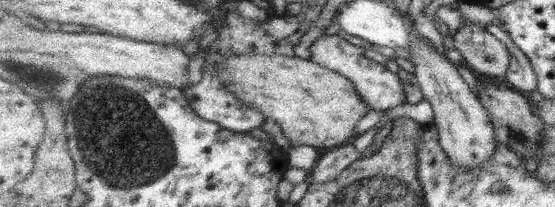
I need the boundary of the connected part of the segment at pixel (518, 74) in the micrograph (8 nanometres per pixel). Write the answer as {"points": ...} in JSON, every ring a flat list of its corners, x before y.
{"points":[[490,25,487,27,491,34,494,34,503,44,509,47,512,54,511,64,505,76,506,82,511,86,525,92,538,90,538,78,530,58,521,50,520,46,510,37,510,34,499,26]]}

